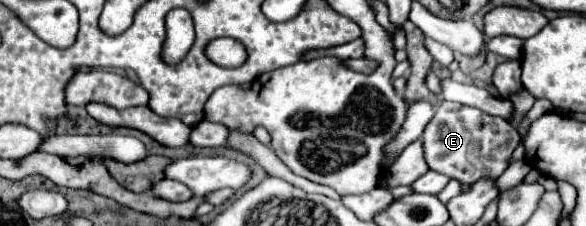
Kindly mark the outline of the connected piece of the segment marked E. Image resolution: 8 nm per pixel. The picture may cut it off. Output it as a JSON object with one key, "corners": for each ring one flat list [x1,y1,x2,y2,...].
{"corners":[[443,101,423,133,425,161,429,169,441,171,461,183,473,183,481,177,497,179,509,165,509,157,519,143,519,133,505,119,487,115,475,107]]}

